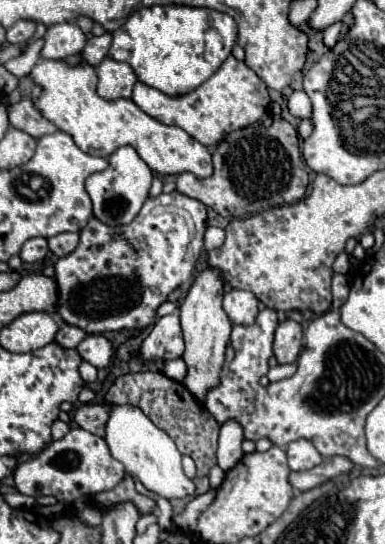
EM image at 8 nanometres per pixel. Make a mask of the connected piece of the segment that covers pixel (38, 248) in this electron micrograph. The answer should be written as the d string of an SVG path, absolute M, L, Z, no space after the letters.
M44 238L28 240L28 242L24 242L24 246L20 250L22 262L38 262L38 260L44 260L46 254L48 254L48 244Z

